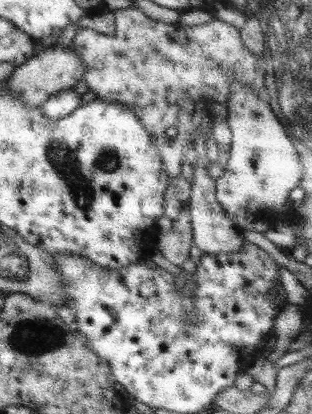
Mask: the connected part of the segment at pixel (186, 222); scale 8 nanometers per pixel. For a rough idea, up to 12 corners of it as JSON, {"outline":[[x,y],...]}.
{"outline":[[190,202],[156,238],[158,250],[177,266],[192,246]]}

